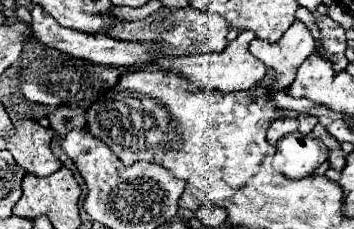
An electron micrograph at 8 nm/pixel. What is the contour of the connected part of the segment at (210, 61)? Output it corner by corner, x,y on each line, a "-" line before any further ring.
250,31
240,33
232,43
222,53
202,53
202,55
188,55
188,57
160,57
154,59
152,65
164,71
174,71
180,77
184,77
190,85
190,89
200,89
200,91
210,91
216,89
220,93
232,93
232,91
242,91
242,89
252,89
262,83
266,75
266,65
256,59
250,51
248,45
256,35

